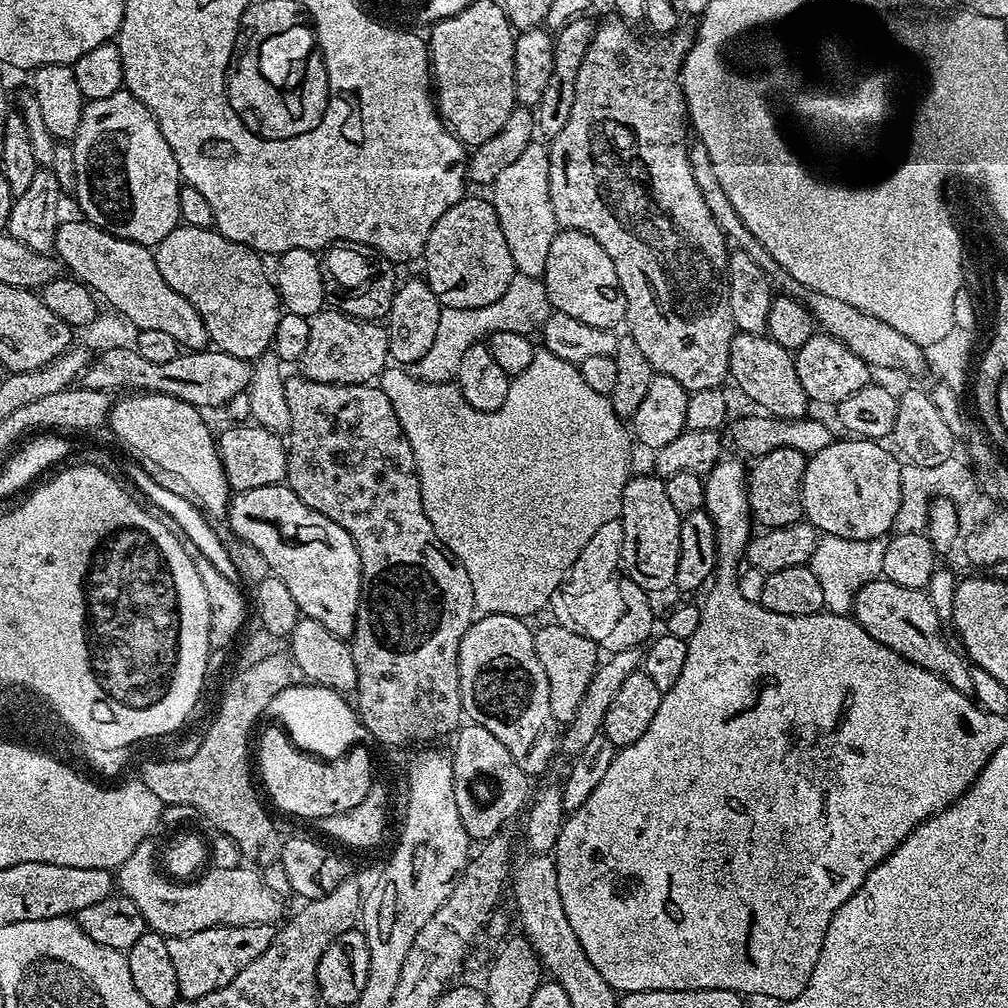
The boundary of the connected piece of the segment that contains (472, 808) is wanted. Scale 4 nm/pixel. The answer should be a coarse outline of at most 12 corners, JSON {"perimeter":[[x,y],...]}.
{"perimeter":[[461,723],[454,802],[473,841],[530,800],[530,778],[486,730]]}

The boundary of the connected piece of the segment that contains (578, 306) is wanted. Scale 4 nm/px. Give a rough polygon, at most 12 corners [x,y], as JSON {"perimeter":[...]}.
{"perimeter":[[590,234],[550,242],[542,279],[555,311],[624,324],[614,262]]}

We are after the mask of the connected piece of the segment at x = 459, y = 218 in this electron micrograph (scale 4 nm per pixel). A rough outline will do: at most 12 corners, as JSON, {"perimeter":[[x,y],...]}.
{"perimeter":[[491,199],[450,206],[423,279],[445,308],[490,306],[517,275]]}

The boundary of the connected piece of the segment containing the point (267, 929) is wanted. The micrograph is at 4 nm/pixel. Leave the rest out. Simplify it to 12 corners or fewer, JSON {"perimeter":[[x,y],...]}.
{"perimeter":[[273,925],[167,937],[178,990],[197,1000],[270,946]]}

